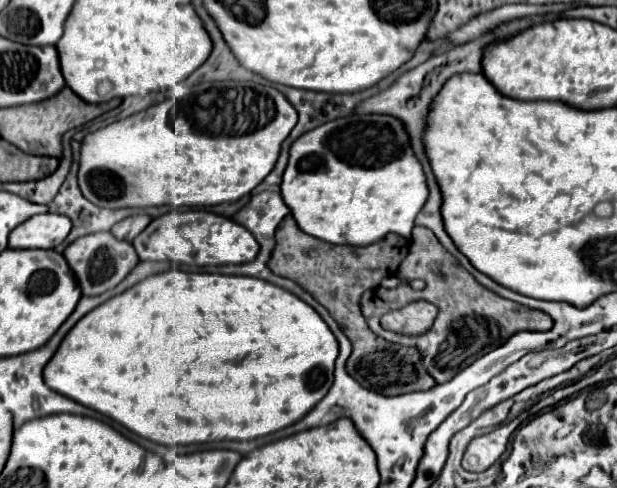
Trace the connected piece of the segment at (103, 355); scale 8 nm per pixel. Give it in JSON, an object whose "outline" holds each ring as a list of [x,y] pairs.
{"outline":[[[173,268],[169,272],[155,274],[133,288],[125,290],[119,296],[103,302],[99,308],[91,310],[71,332],[63,338],[63,344],[49,360],[47,368],[43,370],[45,384],[51,386],[55,392],[93,408],[115,422],[123,424],[131,432],[153,440],[165,446],[179,446],[179,444],[203,444],[203,442],[219,442],[219,440],[255,440],[259,436],[267,436],[281,428],[287,428],[299,422],[323,396],[329,392],[333,378],[335,378],[335,360],[339,354],[339,344],[329,330],[329,326],[321,320],[321,316],[299,296],[291,294],[289,290],[275,286],[271,282],[249,278],[249,276],[227,276],[227,274],[207,274],[207,272],[183,272]]]}

